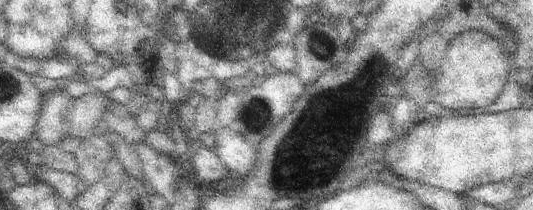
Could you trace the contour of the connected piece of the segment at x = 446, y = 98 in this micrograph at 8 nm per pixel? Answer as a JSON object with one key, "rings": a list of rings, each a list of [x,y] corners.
{"rings":[[[465,31],[457,35],[441,59],[441,73],[433,87],[433,103],[439,103],[445,113],[455,113],[459,109],[485,109],[497,101],[509,79],[511,53],[505,45],[487,35],[485,31]]]}

